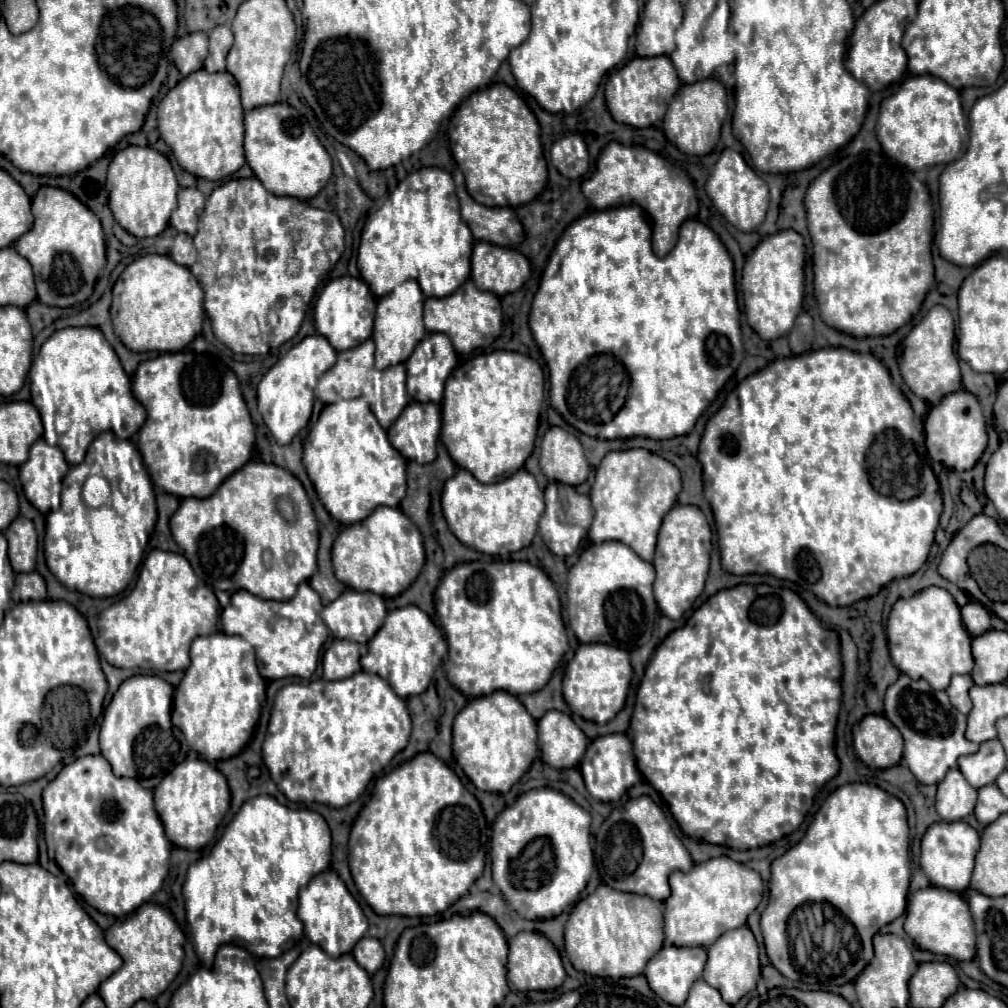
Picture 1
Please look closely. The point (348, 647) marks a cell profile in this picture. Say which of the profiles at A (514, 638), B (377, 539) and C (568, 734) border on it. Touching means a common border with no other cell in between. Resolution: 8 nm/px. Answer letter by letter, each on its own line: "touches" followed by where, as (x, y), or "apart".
A: apart
B: apart
C: apart

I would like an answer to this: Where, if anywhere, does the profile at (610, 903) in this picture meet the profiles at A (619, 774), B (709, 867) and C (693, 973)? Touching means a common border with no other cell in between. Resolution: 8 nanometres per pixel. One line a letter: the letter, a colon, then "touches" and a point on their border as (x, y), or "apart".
A: apart
B: touches (663, 922)
C: touches (652, 957)

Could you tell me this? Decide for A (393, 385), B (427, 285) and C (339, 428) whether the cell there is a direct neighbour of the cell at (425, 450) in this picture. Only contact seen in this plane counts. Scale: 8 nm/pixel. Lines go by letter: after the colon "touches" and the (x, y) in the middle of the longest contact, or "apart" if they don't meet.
A: touches (400, 414)
B: apart
C: touches (399, 452)

